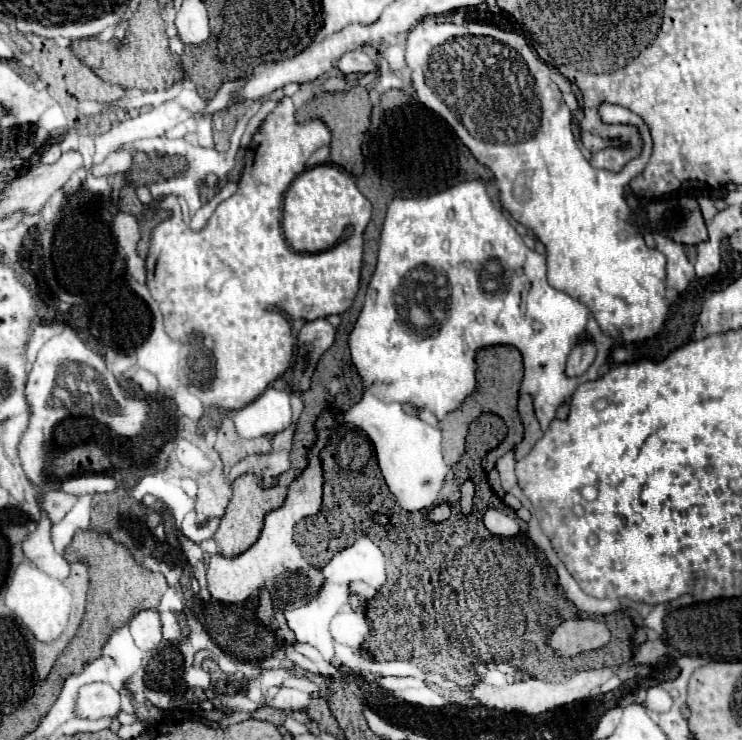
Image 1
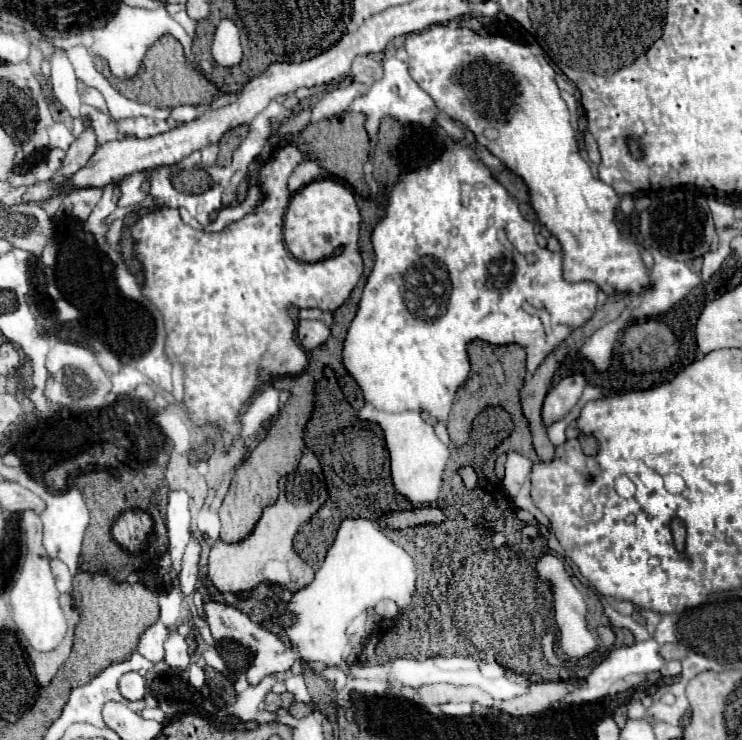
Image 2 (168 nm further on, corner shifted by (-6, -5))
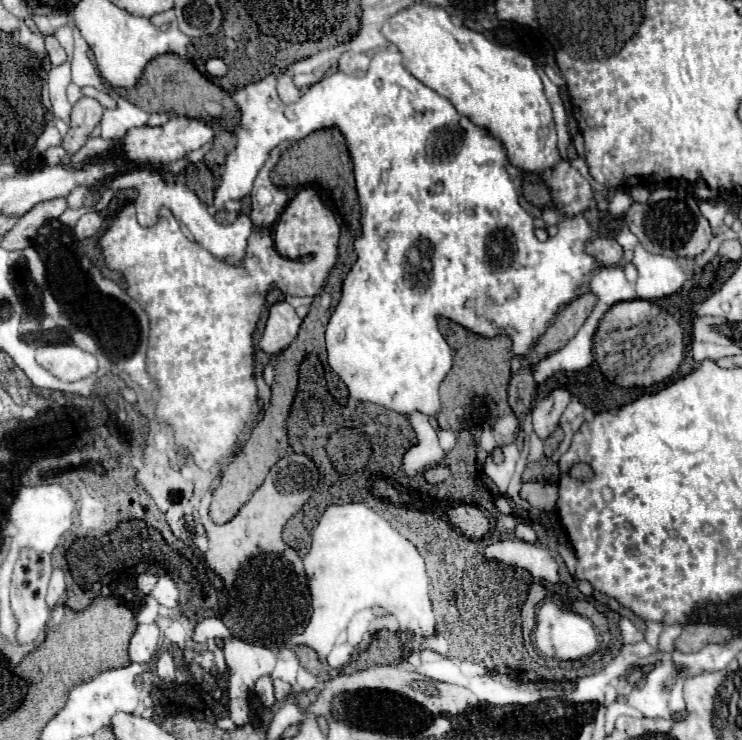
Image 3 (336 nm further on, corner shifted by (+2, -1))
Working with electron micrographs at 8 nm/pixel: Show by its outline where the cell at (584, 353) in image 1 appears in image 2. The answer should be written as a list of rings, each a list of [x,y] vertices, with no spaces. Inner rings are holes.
[[[574,374],[574,376],[566,376],[564,380],[560,380],[560,384],[556,384],[546,400],[544,400],[544,408],[542,408],[542,416],[544,416],[544,426],[548,428],[550,424],[562,420],[580,400],[582,390],[586,386],[586,380],[582,374]]]

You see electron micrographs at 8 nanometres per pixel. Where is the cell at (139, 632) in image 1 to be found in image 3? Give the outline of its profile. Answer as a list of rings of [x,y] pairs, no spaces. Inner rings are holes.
[[[138,624],[130,640],[130,660],[132,662],[152,660],[158,648],[158,638],[160,638],[160,630],[156,624]]]

